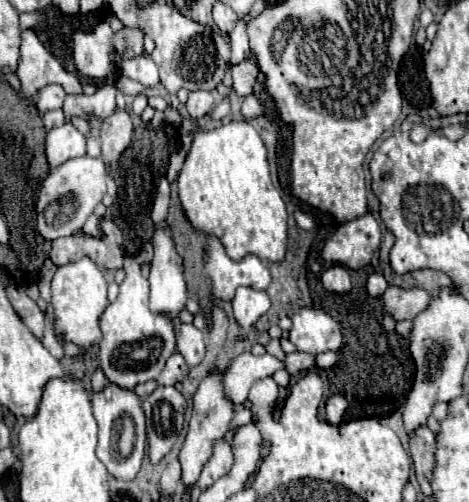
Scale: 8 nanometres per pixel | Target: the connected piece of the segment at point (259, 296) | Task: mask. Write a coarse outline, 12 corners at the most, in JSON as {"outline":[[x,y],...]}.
{"outline":[[237,288],[233,312],[239,326],[253,326],[269,308],[267,292]]}

